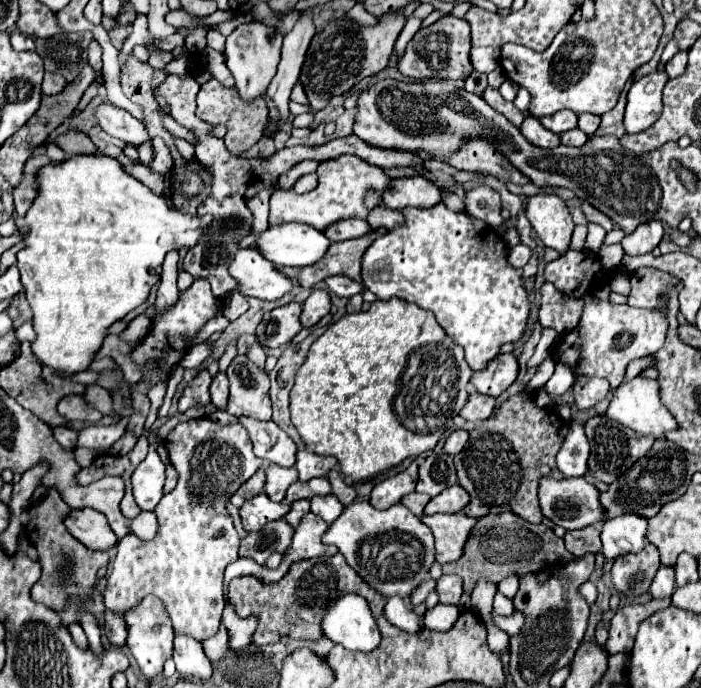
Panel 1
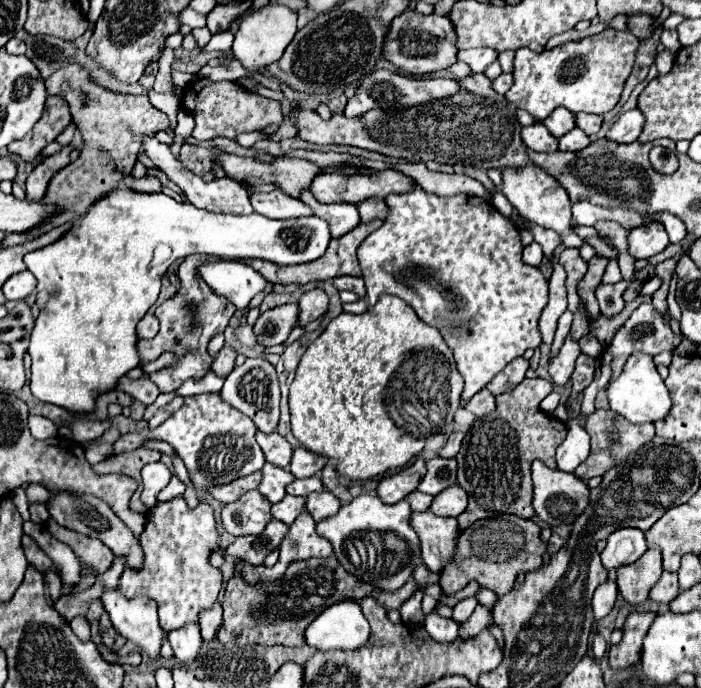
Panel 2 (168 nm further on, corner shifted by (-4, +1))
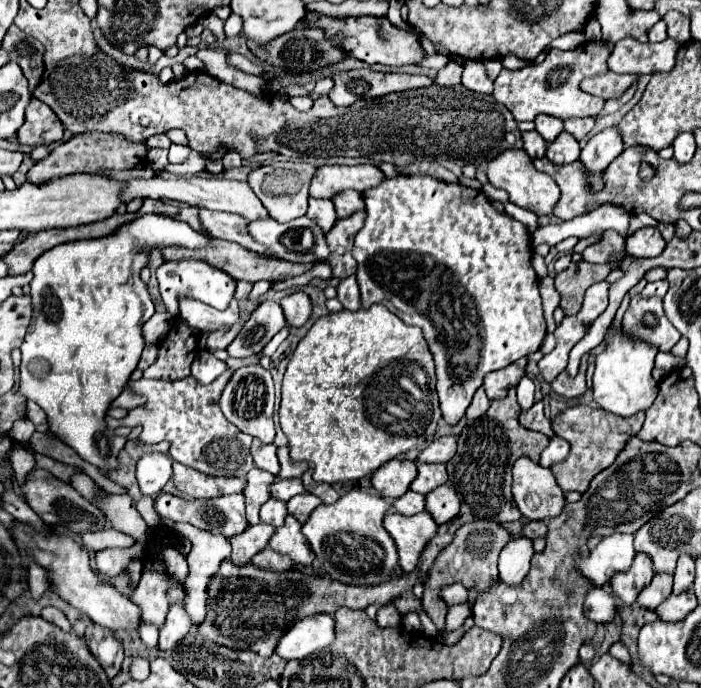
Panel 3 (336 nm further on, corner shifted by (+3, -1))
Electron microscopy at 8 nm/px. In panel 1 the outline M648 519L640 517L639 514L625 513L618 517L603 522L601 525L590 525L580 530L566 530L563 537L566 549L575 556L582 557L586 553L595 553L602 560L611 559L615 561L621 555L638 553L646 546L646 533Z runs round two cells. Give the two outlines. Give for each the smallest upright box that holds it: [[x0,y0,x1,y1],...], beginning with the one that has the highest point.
[[600,513,648,561],[563,525,602,558]]

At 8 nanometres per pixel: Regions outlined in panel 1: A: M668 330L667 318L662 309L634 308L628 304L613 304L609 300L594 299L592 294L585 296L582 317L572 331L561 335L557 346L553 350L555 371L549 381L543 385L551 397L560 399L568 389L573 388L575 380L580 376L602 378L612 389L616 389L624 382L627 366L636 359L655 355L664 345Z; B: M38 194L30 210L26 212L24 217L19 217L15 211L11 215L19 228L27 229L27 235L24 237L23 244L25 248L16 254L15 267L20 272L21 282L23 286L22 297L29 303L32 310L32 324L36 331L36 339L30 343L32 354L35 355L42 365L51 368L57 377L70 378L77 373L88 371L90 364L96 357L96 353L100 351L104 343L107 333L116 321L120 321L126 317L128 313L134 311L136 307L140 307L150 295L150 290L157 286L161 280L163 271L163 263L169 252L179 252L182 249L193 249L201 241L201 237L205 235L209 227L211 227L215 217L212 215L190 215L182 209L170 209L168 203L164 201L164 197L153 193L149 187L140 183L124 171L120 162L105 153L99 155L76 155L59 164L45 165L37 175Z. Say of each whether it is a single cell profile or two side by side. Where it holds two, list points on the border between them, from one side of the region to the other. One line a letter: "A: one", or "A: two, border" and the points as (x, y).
A: two, border (555, 362), (565, 363), (576, 378)
B: one

